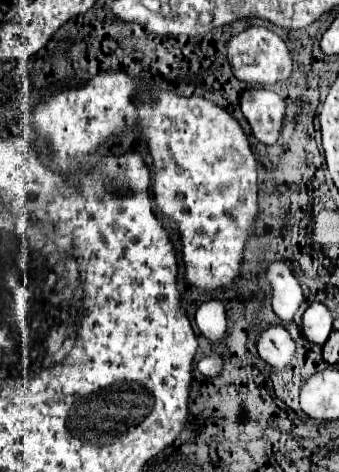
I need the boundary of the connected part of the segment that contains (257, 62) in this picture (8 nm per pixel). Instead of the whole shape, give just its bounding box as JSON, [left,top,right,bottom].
[228,26,292,86]

